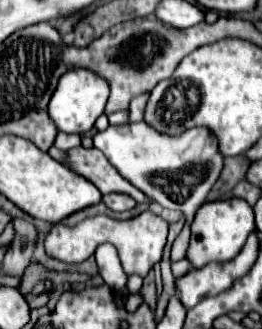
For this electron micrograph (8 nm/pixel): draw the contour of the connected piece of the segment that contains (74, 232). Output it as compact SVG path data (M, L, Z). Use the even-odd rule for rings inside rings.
M144 211L142 215L138 215L136 219L130 219L130 221L114 221L106 215L98 215L92 219L84 219L82 223L78 223L74 227L68 227L62 223L52 225L52 229L48 231L48 235L44 239L44 247L46 247L48 257L64 261L64 263L78 263L80 265L96 253L98 245L112 243L118 251L124 273L146 277L148 271L162 257L162 249L166 245L166 235L168 235L168 223L150 211Z

